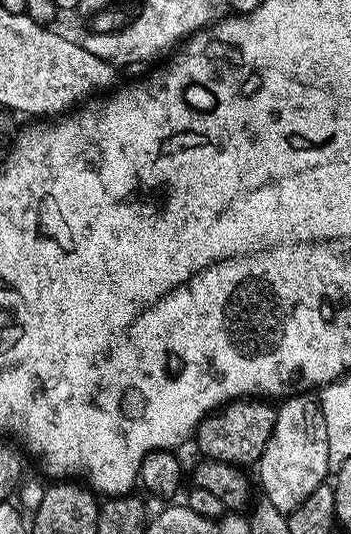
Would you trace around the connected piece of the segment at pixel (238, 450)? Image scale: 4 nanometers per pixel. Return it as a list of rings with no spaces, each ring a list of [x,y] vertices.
[[[235,401],[209,414],[198,424],[199,456],[220,463],[231,463],[241,469],[257,464],[259,457],[268,445],[268,437],[272,437],[272,429],[276,425],[277,410],[269,407],[266,401]]]

